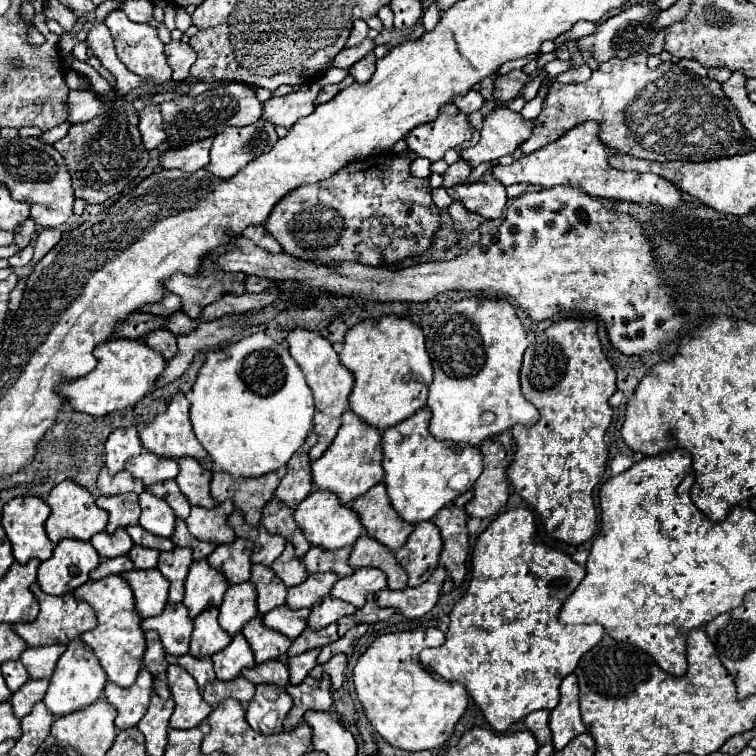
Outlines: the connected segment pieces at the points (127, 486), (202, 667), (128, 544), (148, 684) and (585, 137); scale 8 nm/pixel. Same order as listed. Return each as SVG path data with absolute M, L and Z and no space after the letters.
M101 469L99 479L97 479L97 495L111 497L111 495L121 495L121 493L131 493L131 491L141 495L141 491L145 491L145 485L139 479L131 477L127 471L121 471L115 477L111 477L107 469Z
M185 655L185 657L167 657L169 663L175 663L175 665L181 665L199 685L199 689L203 689L209 681L213 681L215 673L213 673L213 663L211 659L205 659L205 661L195 661L195 657L191 655Z
M117 529L117 533L113 533L113 535L99 533L99 535L91 537L91 545L95 547L95 551L99 553L101 559L113 559L113 557L127 555L129 549L133 547L133 539L127 535L125 529Z
M141 669L135 683L127 689L117 687L113 683L105 685L105 699L119 711L115 717L115 727L119 731L135 727L141 717L147 713L147 705L151 699L151 689L153 689L153 679L147 669Z
M585 121L573 127L573 131L559 137L557 141L541 147L531 155L523 155L511 165L495 165L493 177L499 179L505 187L513 183L531 183L541 187L571 185L571 187L583 187L589 195L595 195L595 197L631 201L637 205L659 205L663 209L679 209L689 205L689 201L685 199L687 195L681 189L677 189L675 183L655 173L617 171L607 161L611 155L615 155L615 151L599 139L599 125L595 121Z

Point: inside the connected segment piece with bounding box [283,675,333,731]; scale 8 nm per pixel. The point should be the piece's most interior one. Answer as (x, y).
(315, 694)

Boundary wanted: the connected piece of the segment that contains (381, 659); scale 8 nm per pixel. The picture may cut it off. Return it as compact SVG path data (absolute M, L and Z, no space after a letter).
M435 627L387 633L369 645L353 669L355 693L369 723L397 749L425 751L441 747L451 737L455 723L467 709L469 697L463 685L435 677L417 661L421 649L439 647L443 643L445 635Z

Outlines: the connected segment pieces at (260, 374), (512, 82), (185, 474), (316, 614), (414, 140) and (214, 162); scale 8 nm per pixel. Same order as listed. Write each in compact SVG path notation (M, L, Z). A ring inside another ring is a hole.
M261 331L249 335L249 337L245 337L245 339L237 341L237 343L233 343L233 345L229 345L225 351L207 353L207 361L205 361L203 367L199 369L197 381L195 381L193 389L191 389L191 393L187 393L187 399L189 399L189 403L191 403L191 423L193 423L193 431L195 431L197 439L199 439L199 443L201 443L203 449L211 455L213 463L215 463L221 471L225 471L225 473L229 473L229 475L233 475L233 477L261 477L261 475L267 475L267 473L273 473L273 471L285 467L287 461L289 461L289 459L295 455L295 451L305 443L307 435L309 435L311 429L313 429L313 395L311 395L309 385L305 383L305 377L303 377L299 365L293 361L293 357L291 357L291 353L289 353L289 349L287 349L285 343L277 343L277 341L273 341L271 337L267 337L265 333L261 333Z
M515 69L511 73L507 73L505 77L499 77L495 81L495 99L501 103L509 103L515 97L519 97L521 89L531 81L531 77L523 71L523 69Z
M181 457L177 463L179 463L179 475L177 475L175 481L177 481L181 493L189 499L191 505L213 509L217 503L209 495L211 471L205 471L191 457Z
M325 597L325 601L321 601L321 605L315 605L311 609L311 615L307 619L307 629L319 631L325 629L331 623L337 623L341 617L345 615L353 615L357 609L353 605L347 605L343 601L337 601L333 597Z
M453 103L441 109L437 121L419 125L409 133L407 147L415 151L419 157L427 157L429 161L437 161L445 155L445 151L459 147L469 141L473 135L473 127L469 115L463 113Z
M259 121L245 127L229 127L213 139L211 161L207 165L215 177L233 177L249 161L267 153L277 141L275 125L269 121Z

